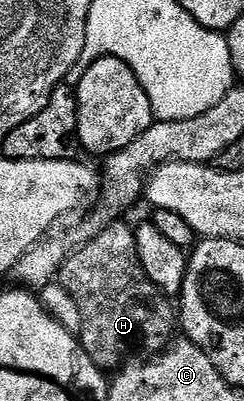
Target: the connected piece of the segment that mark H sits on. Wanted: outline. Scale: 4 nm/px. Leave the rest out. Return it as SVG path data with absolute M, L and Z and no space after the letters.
M114 221L91 241L78 245L61 265L59 275L59 285L79 304L81 347L102 368L116 367L132 350L142 350L145 356L160 354L174 341L174 303L143 272L134 227L123 223Z

